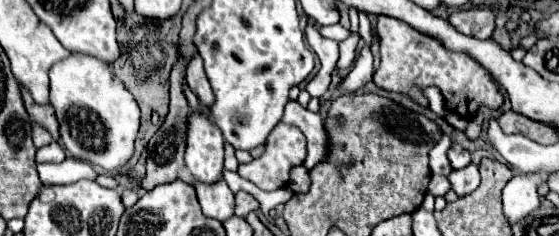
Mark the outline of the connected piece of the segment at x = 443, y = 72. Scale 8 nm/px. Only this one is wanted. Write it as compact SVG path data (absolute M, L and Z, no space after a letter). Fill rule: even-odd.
M378 16L378 36L380 36L380 54L382 62L380 68L374 72L374 84L384 90L404 92L412 100L428 106L428 100L420 94L420 88L424 86L438 86L446 98L446 104L450 110L472 118L480 104L486 104L490 108L498 108L502 104L502 94L498 86L492 82L490 74L474 62L464 52L450 52L446 50L438 40L414 30L406 22L398 22L390 16Z

